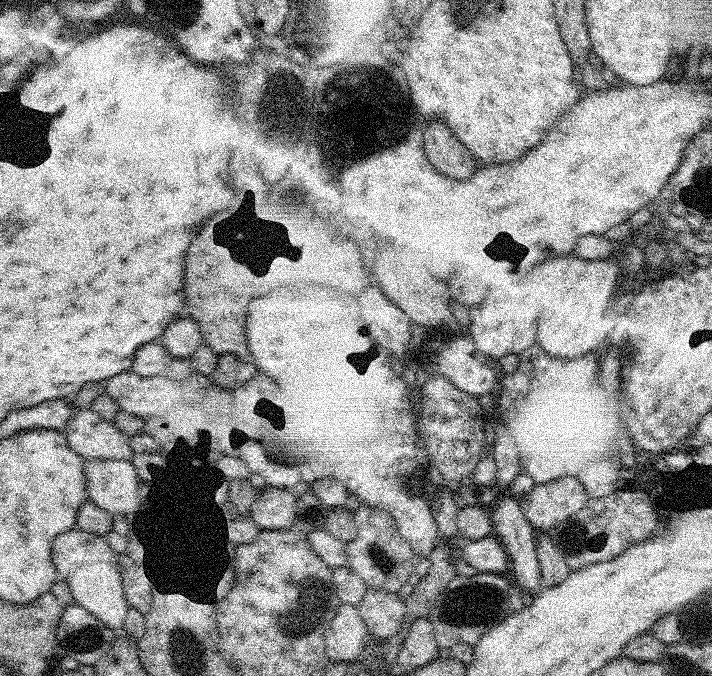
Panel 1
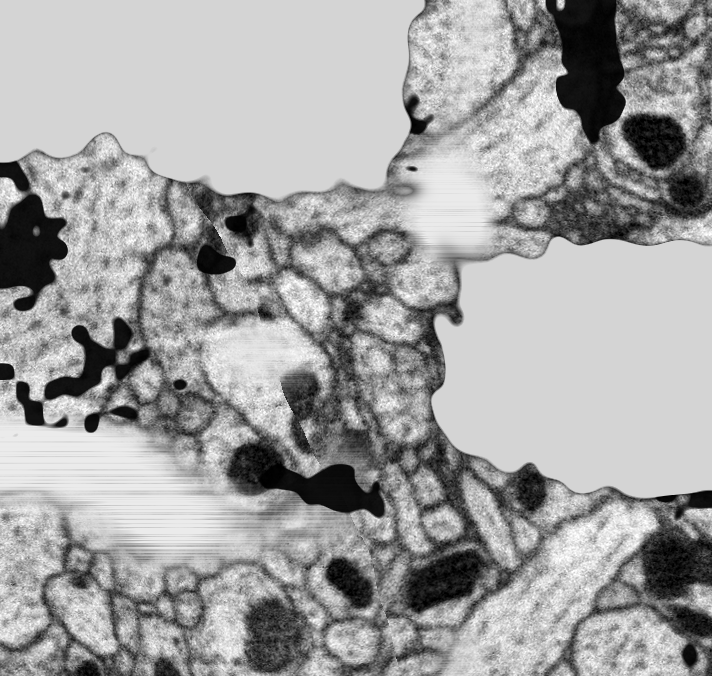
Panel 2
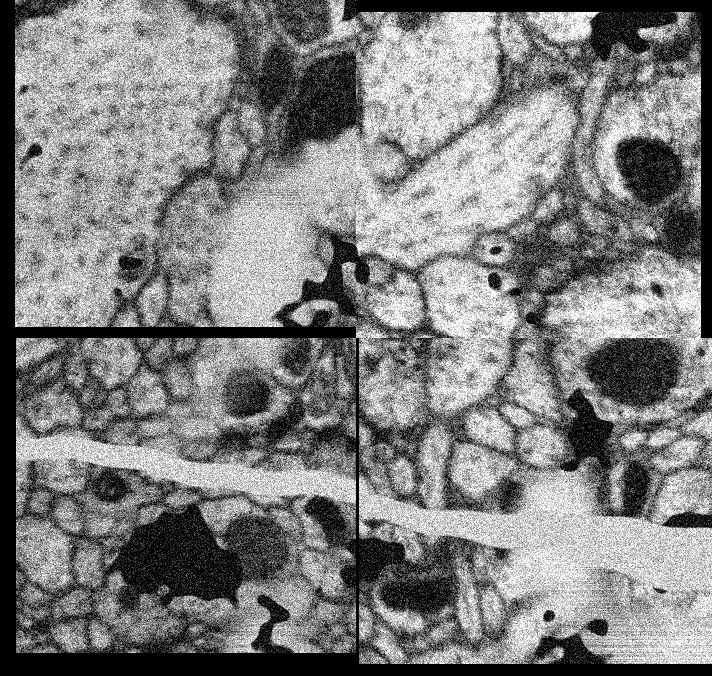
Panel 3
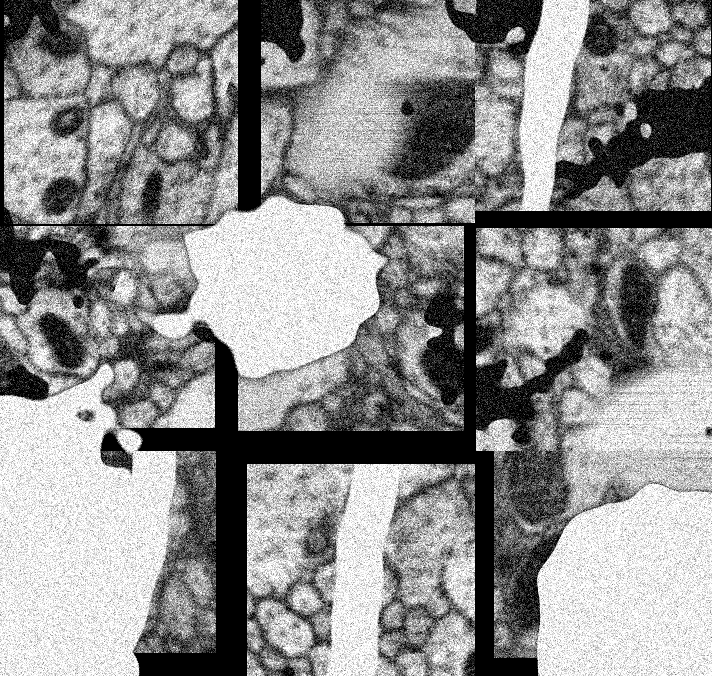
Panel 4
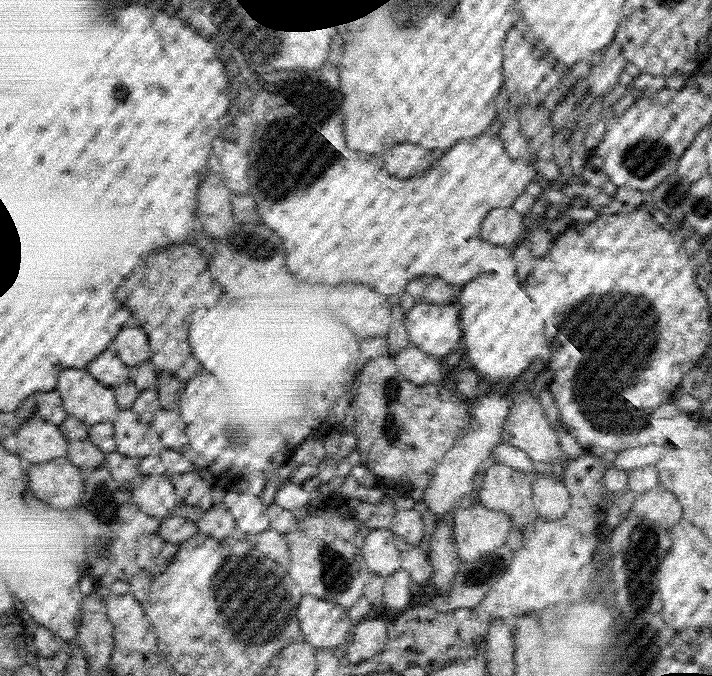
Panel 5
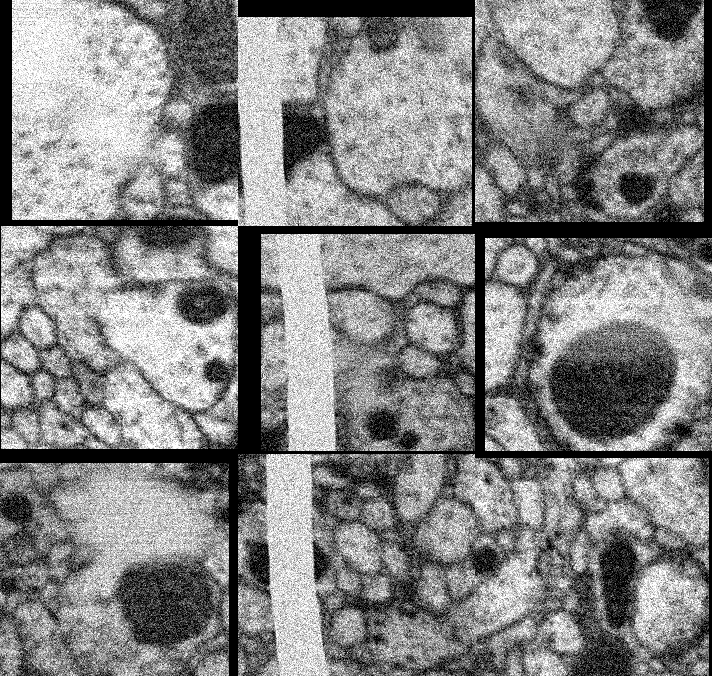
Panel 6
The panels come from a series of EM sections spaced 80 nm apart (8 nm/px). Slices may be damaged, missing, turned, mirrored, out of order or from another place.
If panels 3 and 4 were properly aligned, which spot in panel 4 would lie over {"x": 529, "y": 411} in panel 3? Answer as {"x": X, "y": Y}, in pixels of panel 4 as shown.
{"x": 314, "y": 180}

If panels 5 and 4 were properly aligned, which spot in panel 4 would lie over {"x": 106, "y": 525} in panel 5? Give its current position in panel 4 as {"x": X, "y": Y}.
{"x": 596, "y": 55}

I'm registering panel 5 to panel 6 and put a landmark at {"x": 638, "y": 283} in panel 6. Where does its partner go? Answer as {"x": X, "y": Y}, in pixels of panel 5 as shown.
{"x": 627, "y": 243}

